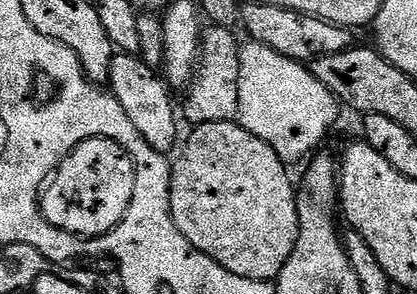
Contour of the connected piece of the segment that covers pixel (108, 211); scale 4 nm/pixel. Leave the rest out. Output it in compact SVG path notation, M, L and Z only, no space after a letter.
M103 138L85 140L62 162L42 189L43 214L57 228L80 239L102 238L114 230L133 200L135 165L119 143Z

